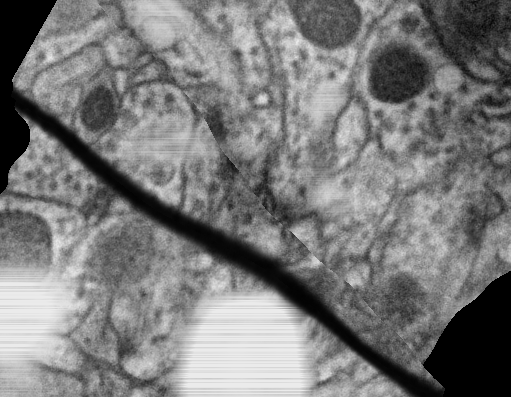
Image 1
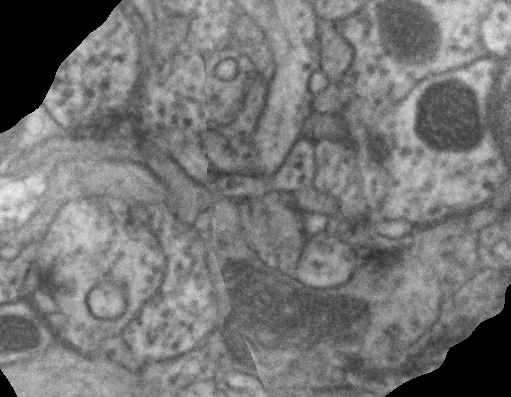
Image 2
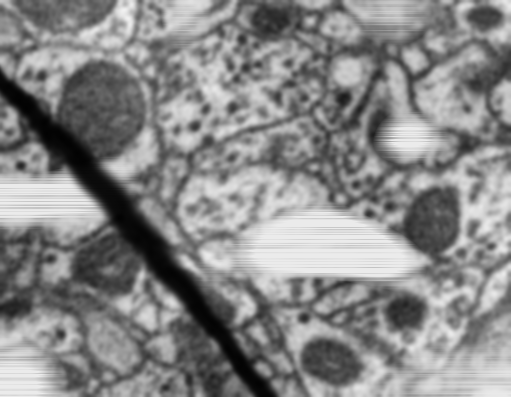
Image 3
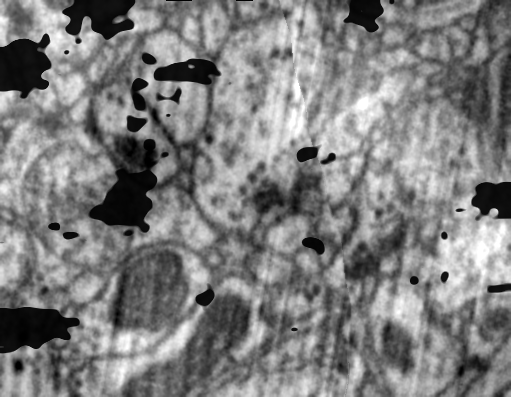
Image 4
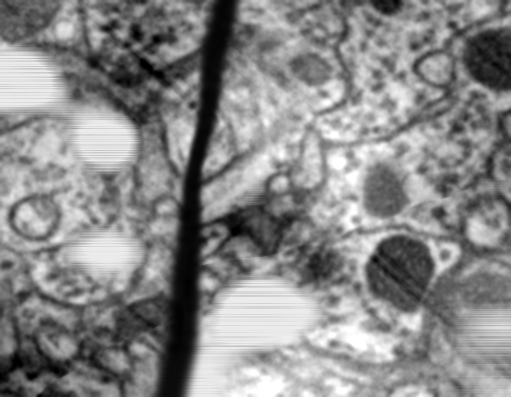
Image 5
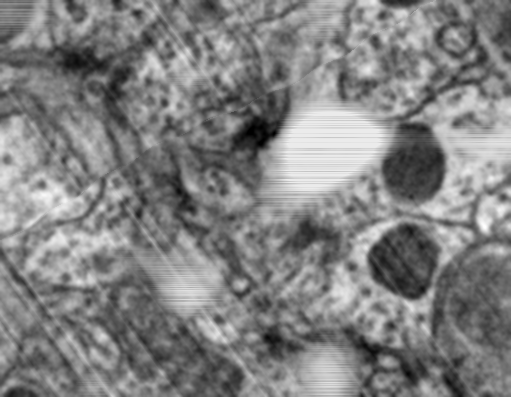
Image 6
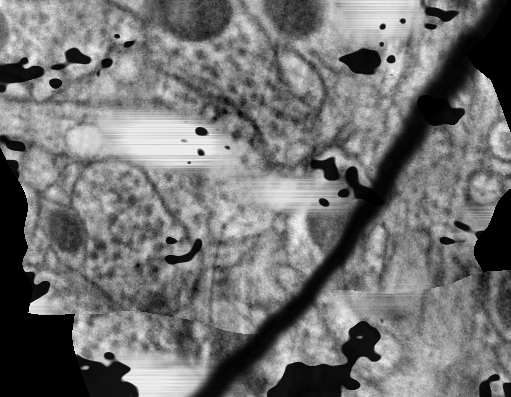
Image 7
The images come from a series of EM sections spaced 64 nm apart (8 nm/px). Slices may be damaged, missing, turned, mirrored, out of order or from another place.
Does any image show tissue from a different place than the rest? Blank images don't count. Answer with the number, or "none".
4

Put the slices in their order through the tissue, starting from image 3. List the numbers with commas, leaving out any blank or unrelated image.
3, 7, 1, 6, 2, 5

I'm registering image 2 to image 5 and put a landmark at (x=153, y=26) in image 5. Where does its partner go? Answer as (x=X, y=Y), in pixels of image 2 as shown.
(x=94, y=76)

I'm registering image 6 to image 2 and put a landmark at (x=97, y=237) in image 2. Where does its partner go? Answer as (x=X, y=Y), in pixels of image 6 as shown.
(x=28, y=158)

